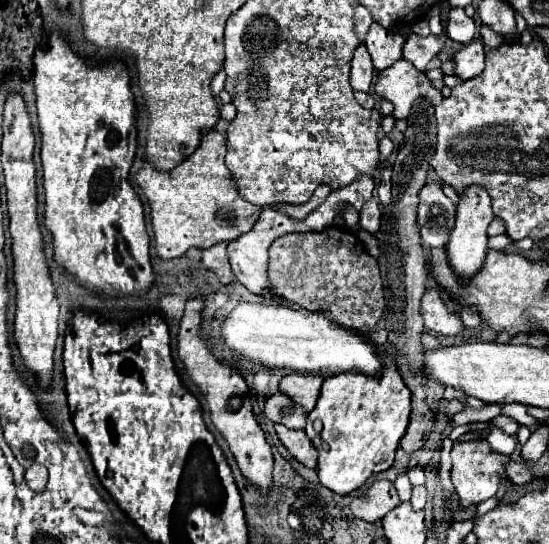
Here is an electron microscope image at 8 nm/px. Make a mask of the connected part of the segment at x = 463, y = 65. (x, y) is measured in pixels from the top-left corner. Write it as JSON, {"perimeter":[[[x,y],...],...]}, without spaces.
{"perimeter":[[[472,40],[460,52],[452,56],[454,62],[454,76],[460,80],[470,80],[484,70],[484,48],[482,40]]]}

